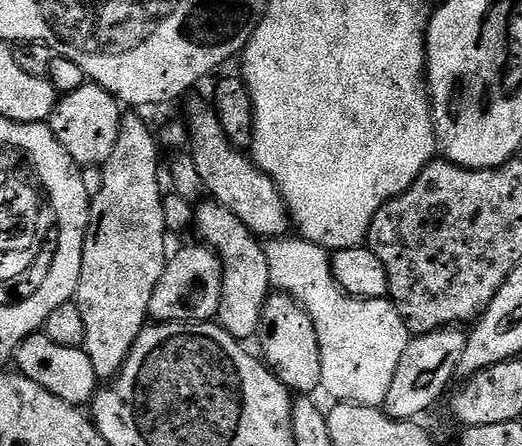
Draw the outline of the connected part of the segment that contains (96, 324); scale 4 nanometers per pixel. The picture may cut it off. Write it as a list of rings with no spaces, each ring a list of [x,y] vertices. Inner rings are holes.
[[[126,112],[122,115],[116,148],[112,148],[112,156],[108,156],[108,160],[100,167],[103,183],[100,192],[91,197],[88,228],[84,236],[84,256],[80,264],[80,284],[76,295],[80,316],[84,319],[84,344],[80,349],[88,356],[88,360],[92,360],[92,368],[96,368],[99,380],[113,379],[126,363],[132,344],[136,344],[140,332],[148,325],[152,292],[156,292],[156,284],[160,284],[160,276],[164,276],[168,261],[168,231],[161,208],[164,188],[158,183],[160,146],[155,131],[153,134],[149,124],[138,114],[141,113]]]

